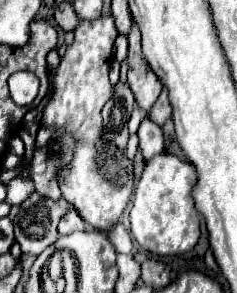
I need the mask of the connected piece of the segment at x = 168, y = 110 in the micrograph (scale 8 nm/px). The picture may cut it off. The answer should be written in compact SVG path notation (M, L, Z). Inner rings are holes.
M164 88L162 94L158 96L158 100L154 102L152 110L150 110L149 117L154 122L160 122L160 124L165 124L165 122L172 115L172 106L170 106L170 100L168 100L168 90Z

